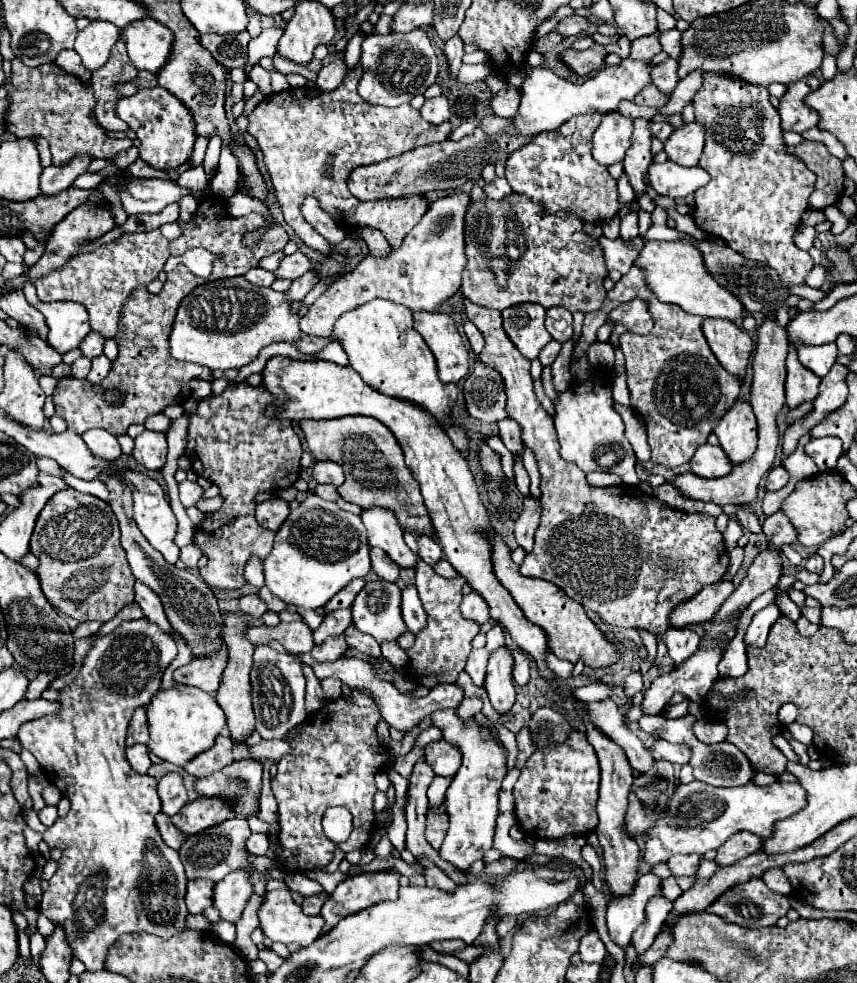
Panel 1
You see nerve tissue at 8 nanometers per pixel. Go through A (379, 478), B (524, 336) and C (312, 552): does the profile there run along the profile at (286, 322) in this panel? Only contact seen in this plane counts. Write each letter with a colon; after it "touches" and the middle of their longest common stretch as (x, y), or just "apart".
A: apart
B: apart
C: apart

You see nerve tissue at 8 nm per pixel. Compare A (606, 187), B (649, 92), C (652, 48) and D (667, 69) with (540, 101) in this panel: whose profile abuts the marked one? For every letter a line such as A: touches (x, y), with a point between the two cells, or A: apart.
A: touches (568, 120)
B: touches (640, 90)
C: touches (638, 60)
D: touches (650, 75)

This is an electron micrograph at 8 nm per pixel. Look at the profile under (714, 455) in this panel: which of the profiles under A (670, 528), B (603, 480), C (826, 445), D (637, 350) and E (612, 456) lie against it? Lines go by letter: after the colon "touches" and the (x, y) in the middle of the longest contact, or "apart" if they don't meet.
A: apart
B: apart
C: apart
D: touches (695, 450)
E: apart

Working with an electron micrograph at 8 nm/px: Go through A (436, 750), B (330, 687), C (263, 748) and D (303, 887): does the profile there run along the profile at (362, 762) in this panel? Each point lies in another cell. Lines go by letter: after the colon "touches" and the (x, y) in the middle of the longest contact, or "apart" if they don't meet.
A: apart
B: touches (336, 699)
C: touches (288, 753)
D: touches (296, 872)

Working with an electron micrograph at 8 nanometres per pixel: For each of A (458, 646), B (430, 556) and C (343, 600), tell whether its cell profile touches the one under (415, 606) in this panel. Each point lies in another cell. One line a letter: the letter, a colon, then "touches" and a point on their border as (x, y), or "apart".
A: touches (422, 606)
B: apart
C: apart

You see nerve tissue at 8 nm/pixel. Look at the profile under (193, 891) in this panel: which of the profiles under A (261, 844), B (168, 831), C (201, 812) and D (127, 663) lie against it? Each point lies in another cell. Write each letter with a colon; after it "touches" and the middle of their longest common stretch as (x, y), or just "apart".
A: apart
B: apart
C: apart
D: touches (184, 898)

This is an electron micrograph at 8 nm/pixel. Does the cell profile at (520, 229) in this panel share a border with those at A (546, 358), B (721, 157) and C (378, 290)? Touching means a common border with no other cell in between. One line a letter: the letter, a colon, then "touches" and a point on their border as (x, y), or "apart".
A: apart
B: apart
C: touches (465, 246)

